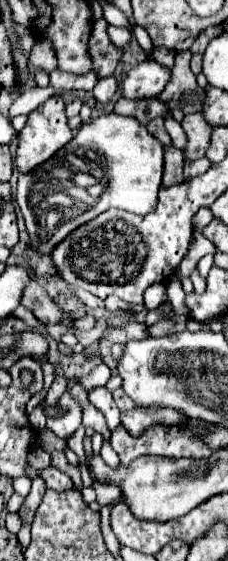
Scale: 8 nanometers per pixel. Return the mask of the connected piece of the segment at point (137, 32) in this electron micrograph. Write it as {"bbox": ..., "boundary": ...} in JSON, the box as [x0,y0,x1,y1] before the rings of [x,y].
{"bbox":[132,27,154,58],"boundary":[[[134,27],[132,29],[134,31],[134,37],[136,37],[137,42],[139,43],[142,50],[148,56],[148,58],[152,57],[152,49],[154,47],[150,37],[148,37],[148,33],[142,29],[142,27]]]}

